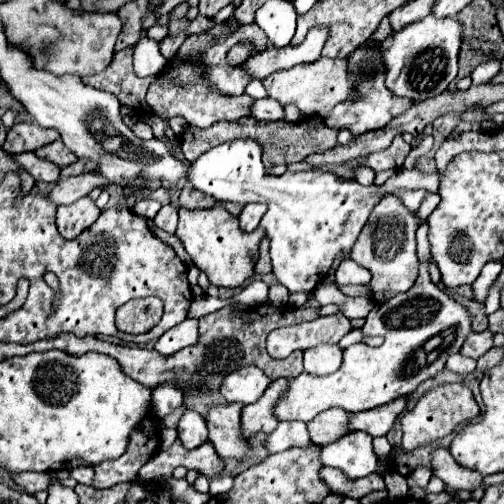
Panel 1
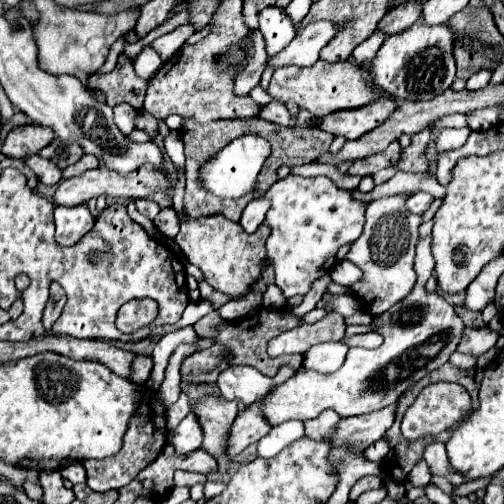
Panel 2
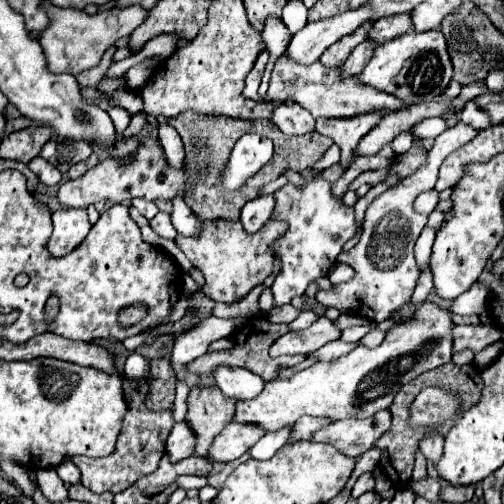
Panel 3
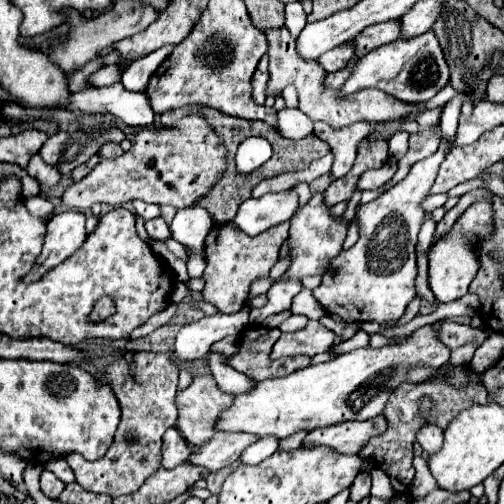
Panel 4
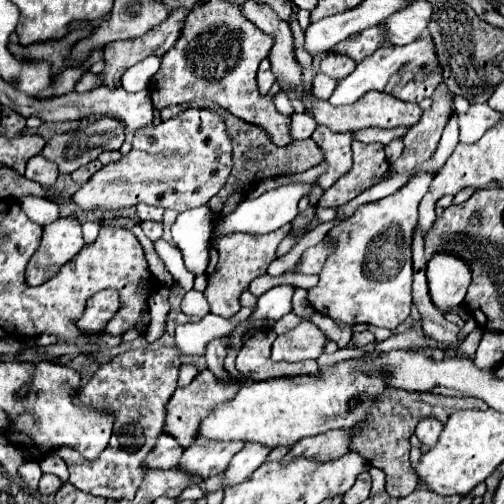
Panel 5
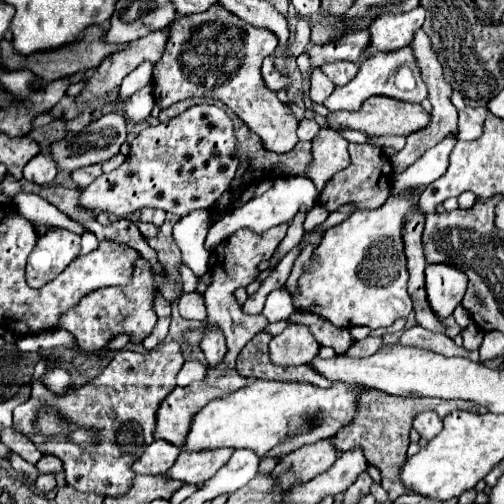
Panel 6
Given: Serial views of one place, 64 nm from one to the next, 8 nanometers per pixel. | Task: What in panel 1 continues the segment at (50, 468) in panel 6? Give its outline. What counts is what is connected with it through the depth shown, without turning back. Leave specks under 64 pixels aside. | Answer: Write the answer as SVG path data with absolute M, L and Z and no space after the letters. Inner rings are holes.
M90 466L74 468L70 474L72 474L72 478L78 480L80 484L86 484L86 486L92 486L92 484L94 484L94 470L92 470Z

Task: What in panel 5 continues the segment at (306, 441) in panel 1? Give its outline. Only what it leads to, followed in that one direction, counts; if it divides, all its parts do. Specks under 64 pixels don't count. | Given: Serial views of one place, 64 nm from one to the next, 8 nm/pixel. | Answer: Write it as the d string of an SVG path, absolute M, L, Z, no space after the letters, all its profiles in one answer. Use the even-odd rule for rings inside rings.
M246 444L230 462L228 470L226 470L226 478L224 478L224 484L222 486L228 486L228 484L238 484L240 480L248 478L270 454L270 448L266 448L264 444Z

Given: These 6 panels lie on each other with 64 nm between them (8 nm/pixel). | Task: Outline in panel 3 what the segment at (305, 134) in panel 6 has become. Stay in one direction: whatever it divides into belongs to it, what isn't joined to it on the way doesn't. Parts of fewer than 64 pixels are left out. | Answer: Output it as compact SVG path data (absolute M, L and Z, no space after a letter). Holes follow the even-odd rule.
M276 104L270 118L286 134L306 134L314 130L314 118L298 104Z

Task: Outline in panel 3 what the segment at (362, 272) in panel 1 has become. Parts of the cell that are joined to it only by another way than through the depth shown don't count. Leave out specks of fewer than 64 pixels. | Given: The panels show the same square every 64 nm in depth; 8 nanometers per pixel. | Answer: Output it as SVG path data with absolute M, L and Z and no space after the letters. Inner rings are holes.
M336 262L328 274L330 282L332 284L340 284L340 282L348 282L350 278L354 278L354 270L348 266L348 264L342 264L342 262Z

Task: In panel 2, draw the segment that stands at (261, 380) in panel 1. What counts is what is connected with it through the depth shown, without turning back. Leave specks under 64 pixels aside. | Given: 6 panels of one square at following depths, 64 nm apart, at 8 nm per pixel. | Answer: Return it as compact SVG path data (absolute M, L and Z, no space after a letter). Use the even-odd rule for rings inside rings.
M236 366L220 374L218 388L226 400L240 400L242 404L250 406L262 396L266 396L270 388L274 388L276 384L282 384L294 373L288 366L283 366L274 378L268 378L252 366Z

